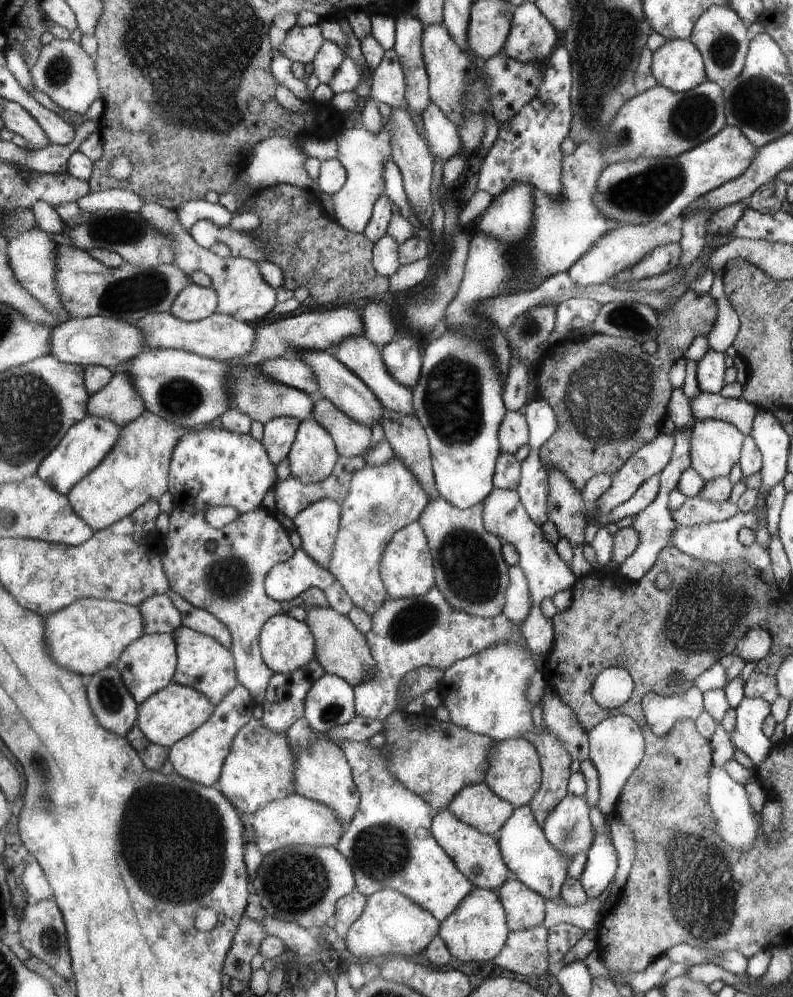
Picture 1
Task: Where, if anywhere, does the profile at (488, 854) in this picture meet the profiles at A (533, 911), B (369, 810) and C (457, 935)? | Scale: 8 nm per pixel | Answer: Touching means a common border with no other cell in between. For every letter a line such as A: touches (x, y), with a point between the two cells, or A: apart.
A: touches (501, 883)
B: touches (448, 854)
C: touches (483, 888)

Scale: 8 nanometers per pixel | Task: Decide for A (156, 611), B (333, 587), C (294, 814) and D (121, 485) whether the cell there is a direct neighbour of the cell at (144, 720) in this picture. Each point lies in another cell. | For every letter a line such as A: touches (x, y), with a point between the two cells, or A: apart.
A: apart
B: apart
C: apart
D: apart

